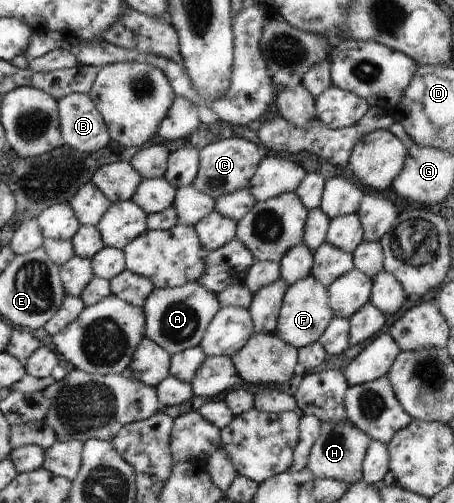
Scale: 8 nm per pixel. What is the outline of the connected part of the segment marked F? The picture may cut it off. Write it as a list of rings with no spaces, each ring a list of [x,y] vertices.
[[[310,274],[302,282],[288,286],[282,309],[279,311],[278,329],[275,334],[286,343],[292,344],[292,347],[310,346],[311,343],[319,341],[334,319],[335,312],[328,299],[328,288]]]

